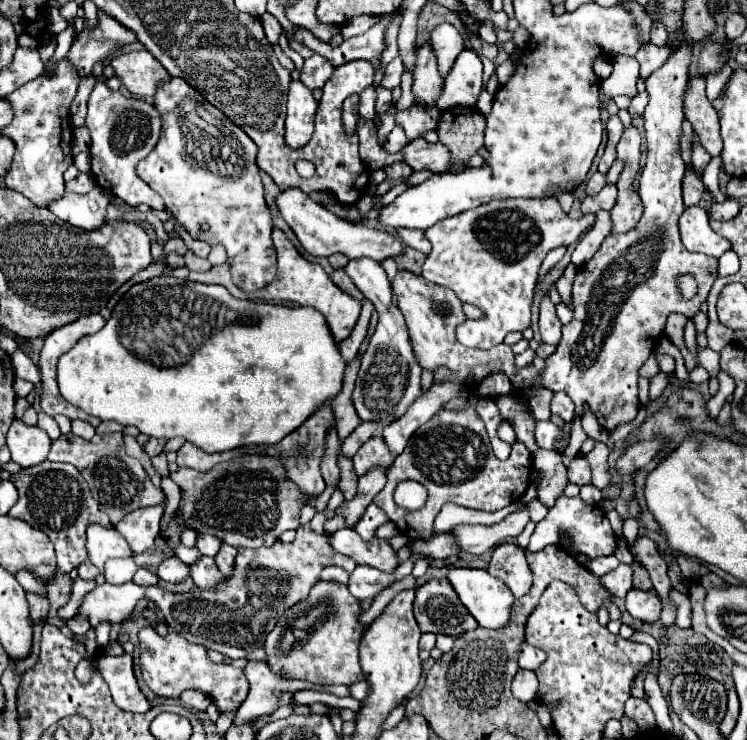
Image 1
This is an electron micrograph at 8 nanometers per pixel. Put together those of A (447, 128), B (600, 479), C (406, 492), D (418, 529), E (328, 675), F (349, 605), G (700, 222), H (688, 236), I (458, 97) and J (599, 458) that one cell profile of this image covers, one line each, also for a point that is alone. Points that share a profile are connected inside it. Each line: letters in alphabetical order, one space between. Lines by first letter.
A
B J
C
D
E F
G H
I

